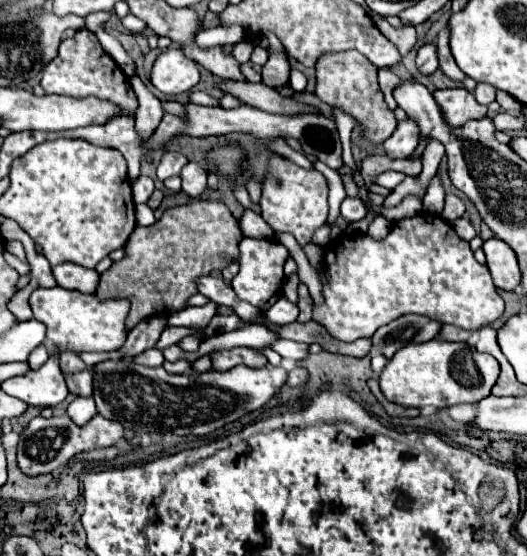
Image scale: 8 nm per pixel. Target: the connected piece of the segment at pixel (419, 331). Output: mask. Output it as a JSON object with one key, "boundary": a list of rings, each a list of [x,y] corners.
{"boundary":[[[405,315],[377,329],[371,337],[371,343],[389,361],[397,349],[437,337],[437,329],[441,329],[439,321],[421,315]]]}

